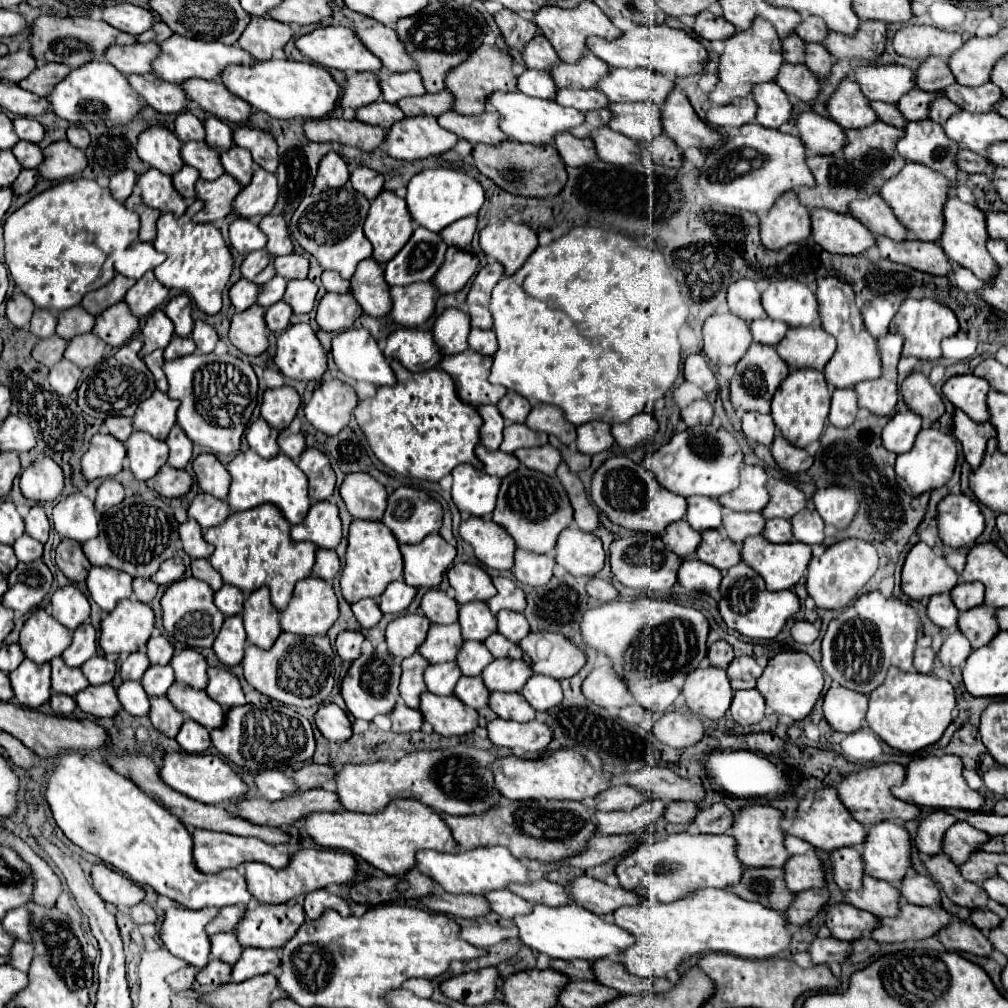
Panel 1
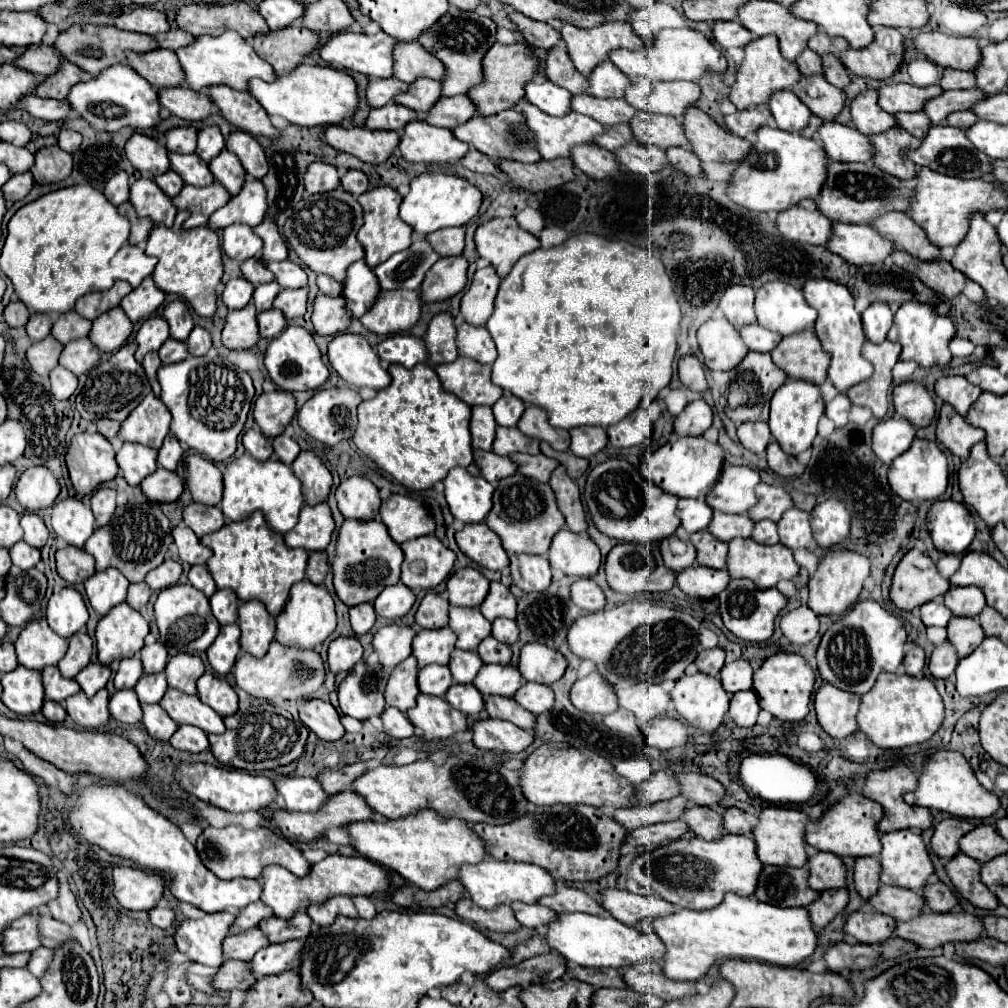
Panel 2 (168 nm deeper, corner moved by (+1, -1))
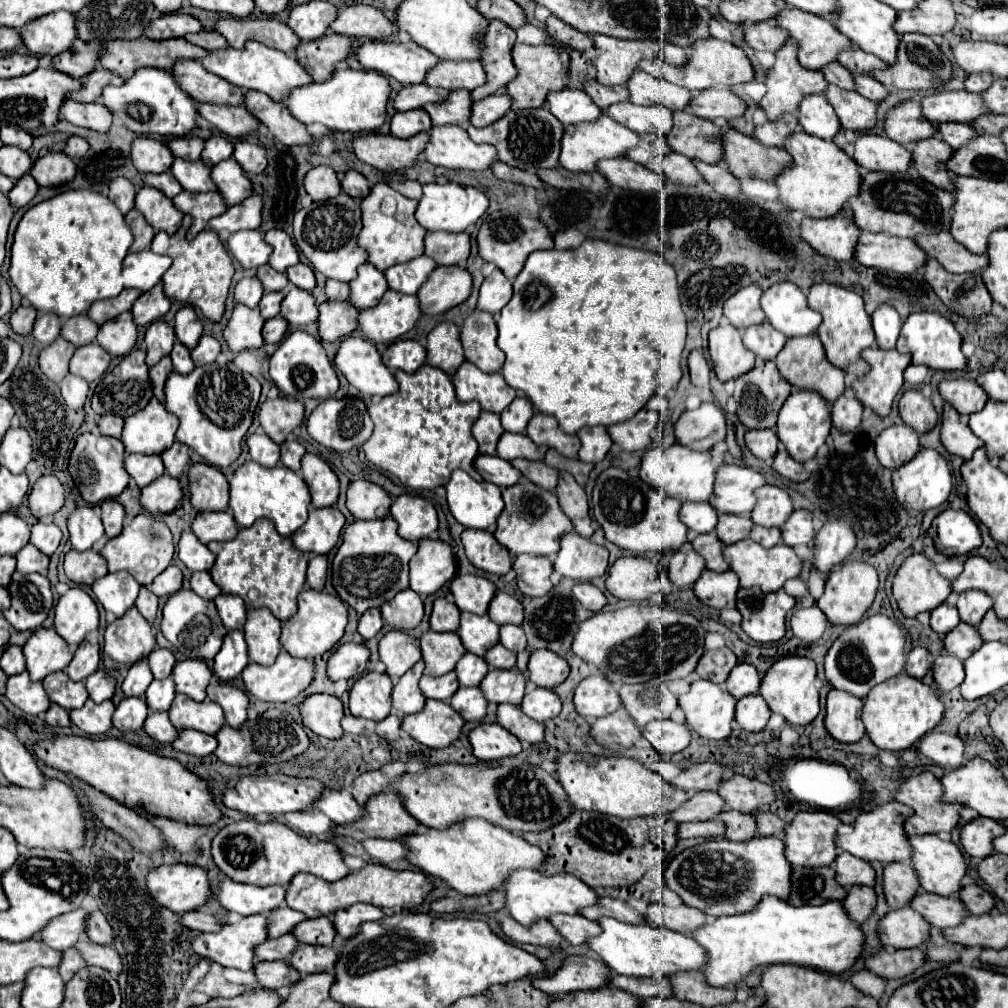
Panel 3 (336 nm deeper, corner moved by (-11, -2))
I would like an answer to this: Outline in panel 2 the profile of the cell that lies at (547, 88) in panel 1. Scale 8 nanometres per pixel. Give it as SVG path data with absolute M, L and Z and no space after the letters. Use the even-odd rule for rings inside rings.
M540 78L540 82L532 80L526 84L526 100L552 116L564 116L568 110L572 110L572 94L544 78Z

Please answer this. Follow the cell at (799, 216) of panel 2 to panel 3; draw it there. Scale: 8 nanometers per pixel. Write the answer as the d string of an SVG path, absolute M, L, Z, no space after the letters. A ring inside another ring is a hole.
M844 207L834 217L806 217L800 225L800 235L822 255L836 261L848 261L852 259L852 249L858 241L860 229L854 223L852 209Z

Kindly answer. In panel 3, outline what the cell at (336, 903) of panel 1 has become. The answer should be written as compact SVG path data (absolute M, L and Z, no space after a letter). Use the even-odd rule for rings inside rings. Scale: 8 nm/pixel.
M356 903L356 905L348 907L348 909L336 911L332 923L334 923L338 935L344 939L344 937L352 937L352 933L356 933L360 923L378 921L382 917L384 917L384 913L378 907L374 907L370 903Z

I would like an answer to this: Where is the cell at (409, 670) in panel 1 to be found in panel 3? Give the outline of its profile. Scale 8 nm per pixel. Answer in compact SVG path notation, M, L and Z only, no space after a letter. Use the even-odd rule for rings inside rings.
M418 661L410 671L406 671L392 689L392 705L404 715L420 713L424 709L426 697L418 687L418 681L424 673L424 661Z

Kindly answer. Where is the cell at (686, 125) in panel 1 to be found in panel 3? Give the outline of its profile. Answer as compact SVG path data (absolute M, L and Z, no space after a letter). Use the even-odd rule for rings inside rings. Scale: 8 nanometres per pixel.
M726 127L722 135L724 163L734 177L758 177L770 181L776 173L790 165L790 157L782 147L768 147L734 127Z

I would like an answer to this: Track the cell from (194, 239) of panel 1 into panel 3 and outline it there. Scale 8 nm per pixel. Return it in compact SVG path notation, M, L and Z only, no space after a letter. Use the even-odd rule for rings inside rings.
M185 215L181 227L173 235L160 231L152 241L152 251L158 255L167 255L172 259L170 269L164 273L164 293L170 299L178 299L186 305L194 305L210 321L220 321L224 313L224 303L234 275L232 257L228 255L224 243L218 239L218 233L212 229L200 231L192 241L187 241L186 233L192 223L190 215Z

